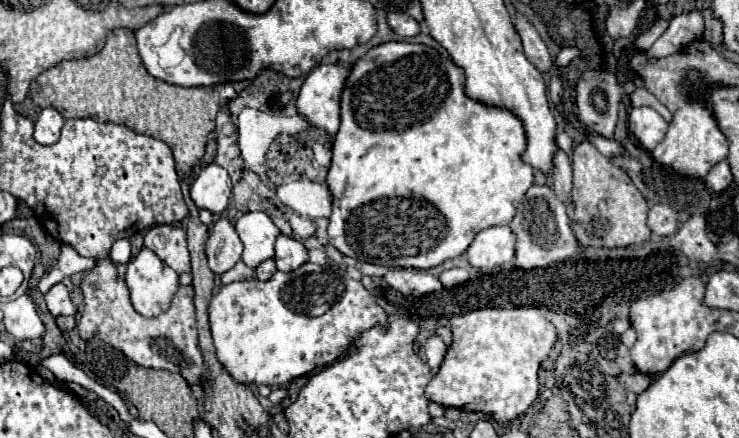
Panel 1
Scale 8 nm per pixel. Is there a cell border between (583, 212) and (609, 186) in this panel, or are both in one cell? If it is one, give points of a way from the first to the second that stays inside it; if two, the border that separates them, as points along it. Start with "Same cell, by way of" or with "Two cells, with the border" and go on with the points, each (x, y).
Same cell, by way of (589, 193)

